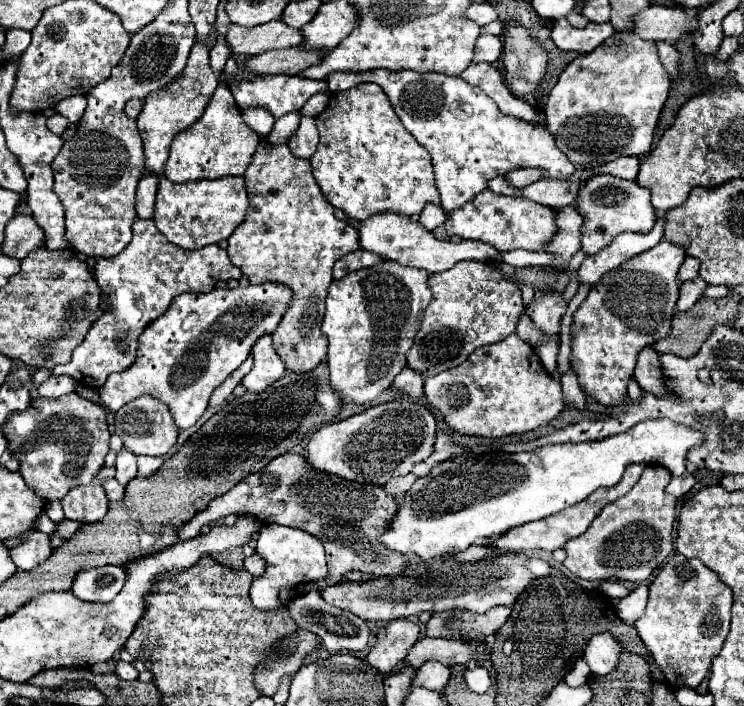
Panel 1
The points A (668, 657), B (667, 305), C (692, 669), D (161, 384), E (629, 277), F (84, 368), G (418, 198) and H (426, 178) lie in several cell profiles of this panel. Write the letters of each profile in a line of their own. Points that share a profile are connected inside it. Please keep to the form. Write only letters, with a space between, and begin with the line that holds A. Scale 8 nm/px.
A C
B E
D
F
G H

